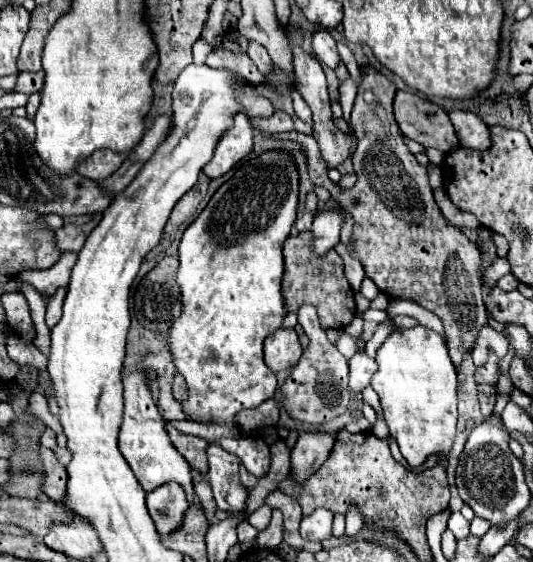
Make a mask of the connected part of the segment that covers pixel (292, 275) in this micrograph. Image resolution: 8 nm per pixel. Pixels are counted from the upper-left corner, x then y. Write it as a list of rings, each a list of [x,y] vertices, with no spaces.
[[[301,232],[299,236],[289,236],[289,240],[285,240],[285,246],[283,246],[285,274],[283,274],[283,284],[281,284],[285,310],[297,312],[303,304],[313,304],[323,328],[343,330],[355,316],[353,290],[343,274],[343,260],[339,258],[335,250],[327,252],[323,258],[313,256],[311,246],[313,246],[311,232]]]

